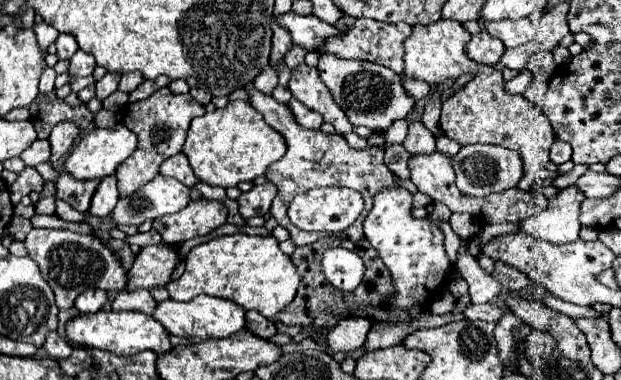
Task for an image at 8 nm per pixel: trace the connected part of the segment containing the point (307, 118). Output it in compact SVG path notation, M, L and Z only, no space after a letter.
M290 100L290 110L294 112L294 116L296 116L296 120L298 120L298 124L300 126L304 126L304 128L320 128L322 126L322 116L318 114L318 112L314 112L314 110L310 110L310 108L306 108L302 102L298 102L298 100Z

